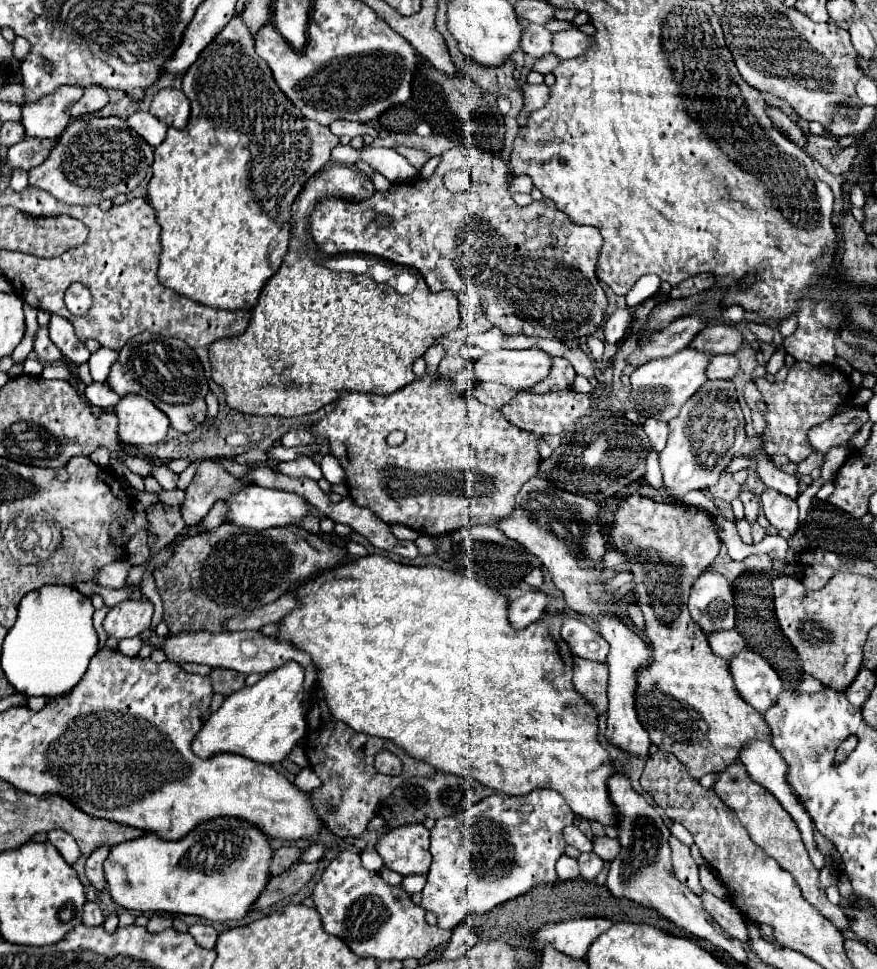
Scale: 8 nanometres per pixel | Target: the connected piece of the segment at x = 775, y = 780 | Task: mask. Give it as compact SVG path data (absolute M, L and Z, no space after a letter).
M751 741L749 745L745 745L745 749L741 749L739 761L745 765L749 777L751 777L753 781L757 781L759 785L763 785L767 791L771 791L771 793L779 799L779 803L783 805L783 809L793 817L793 821L797 823L797 827L799 827L799 831L801 831L801 839L803 839L803 843L805 843L805 847L807 847L807 851L809 851L809 857L811 857L813 865L821 871L821 869L825 867L825 857L823 857L823 853L817 849L817 843L815 843L815 839L813 839L813 823L811 823L811 817L809 817L809 815L805 813L805 809L799 805L797 797L793 797L793 791L791 791L791 787L789 787L787 781L785 781L787 765L785 765L783 757L775 751L775 747L773 747L771 743L767 743L767 741Z

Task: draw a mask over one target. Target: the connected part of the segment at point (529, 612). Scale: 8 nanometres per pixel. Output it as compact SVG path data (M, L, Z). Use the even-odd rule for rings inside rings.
M529 591L509 603L509 621L515 629L523 629L537 621L545 611L547 595L541 591Z

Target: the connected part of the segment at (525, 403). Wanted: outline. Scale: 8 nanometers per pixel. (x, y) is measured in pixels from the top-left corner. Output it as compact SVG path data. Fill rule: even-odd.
M563 389L563 391L551 391L551 393L543 393L543 395L535 395L531 391L521 391L507 405L501 407L501 413L517 429L531 431L531 433L545 437L545 435L555 435L555 433L567 431L577 419L585 417L589 413L589 409L591 409L589 395L579 395L579 393L573 393L571 389Z

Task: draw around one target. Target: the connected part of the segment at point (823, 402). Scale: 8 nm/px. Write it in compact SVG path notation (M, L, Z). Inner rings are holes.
M795 361L789 367L787 379L781 383L769 383L767 379L757 379L757 389L761 391L765 405L767 405L767 415L765 415L765 451L769 455L781 453L787 455L793 463L803 461L807 455L811 455L811 447L807 445L807 431L827 419L831 419L837 409L847 401L851 385L845 375L835 369L833 365L821 365L813 367L803 361Z

